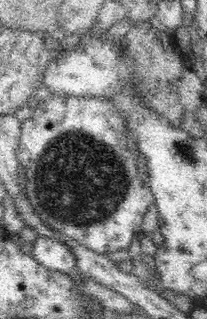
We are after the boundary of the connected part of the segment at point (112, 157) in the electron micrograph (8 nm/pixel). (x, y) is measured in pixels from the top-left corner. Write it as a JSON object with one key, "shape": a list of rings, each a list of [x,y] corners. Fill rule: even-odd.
{"shape":[[[54,93],[51,98],[47,100],[36,100],[32,104],[33,113],[29,119],[21,122],[21,139],[19,141],[19,147],[17,147],[17,159],[21,167],[24,169],[24,173],[27,177],[26,182],[26,197],[31,201],[31,208],[35,210],[35,213],[39,215],[41,221],[53,231],[58,231],[71,239],[76,239],[79,243],[83,244],[85,247],[96,251],[97,253],[113,253],[114,251],[119,251],[126,249],[129,251],[134,237],[142,232],[141,223],[145,214],[148,211],[148,207],[151,204],[155,205],[153,194],[151,193],[151,188],[143,184],[143,180],[139,176],[137,171],[137,156],[136,151],[136,137],[131,137],[131,134],[127,132],[126,125],[124,124],[123,114],[115,110],[115,106],[99,97],[90,96],[65,96],[64,94]]]}

